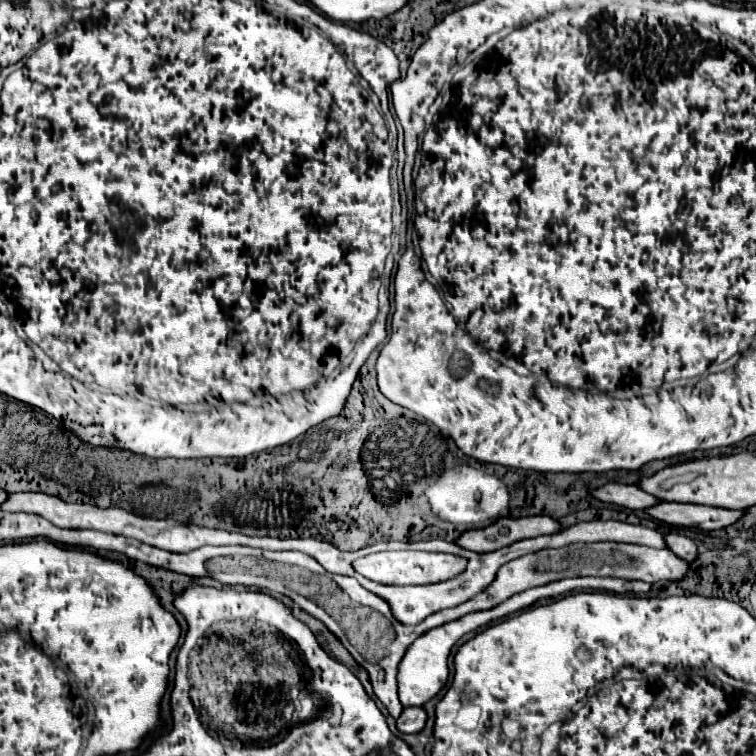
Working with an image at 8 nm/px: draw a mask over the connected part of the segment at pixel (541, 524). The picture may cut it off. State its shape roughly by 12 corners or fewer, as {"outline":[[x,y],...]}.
{"outline":[[505,516],[463,532],[455,544],[493,552],[517,540],[559,532],[551,516]]}

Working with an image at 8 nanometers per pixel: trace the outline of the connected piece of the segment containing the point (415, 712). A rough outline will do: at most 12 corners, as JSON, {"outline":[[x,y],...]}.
{"outline":[[419,706],[405,708],[397,718],[401,734],[417,734],[427,722]]}

